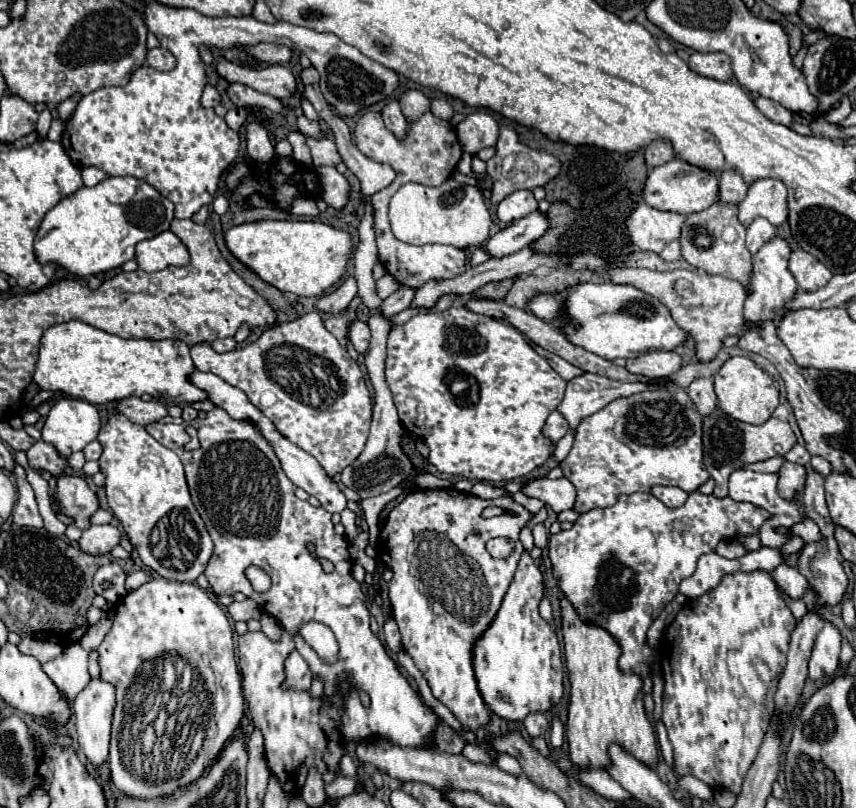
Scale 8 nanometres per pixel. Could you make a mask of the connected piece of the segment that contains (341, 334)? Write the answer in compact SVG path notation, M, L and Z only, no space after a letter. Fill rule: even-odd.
M357 295L353 301L351 301L351 305L349 305L349 309L347 309L347 315L335 315L335 317L329 317L327 321L325 321L325 327L341 341L341 345L345 345L347 343L347 331L349 331L349 323L351 321L355 321L355 309L359 307L359 303L361 303L361 297Z

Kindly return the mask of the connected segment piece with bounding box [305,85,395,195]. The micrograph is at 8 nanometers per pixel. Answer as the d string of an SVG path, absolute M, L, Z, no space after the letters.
M309 85L305 87L305 95L307 99L311 101L311 105L315 107L315 111L319 113L319 117L323 121L327 121L327 125L331 127L333 131L333 137L335 137L335 145L337 145L337 151L343 159L343 163L359 177L361 181L361 193L363 195L373 195L381 189L385 189L387 185L393 183L395 179L395 171L385 165L385 163L375 163L371 159L367 159L351 141L351 135L349 135L349 129L343 121L343 117L339 117L325 101L325 97L321 95L321 89L319 85Z

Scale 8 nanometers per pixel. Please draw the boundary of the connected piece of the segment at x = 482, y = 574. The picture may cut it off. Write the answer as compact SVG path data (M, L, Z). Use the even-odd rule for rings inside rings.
M431 489L431 491L415 491L407 495L401 503L397 503L387 517L387 523L381 527L377 553L381 561L393 571L393 579L389 581L389 601L393 619L401 631L403 649L413 657L419 671L429 681L433 695L443 701L453 715L463 723L465 729L479 729L491 721L491 713L479 693L475 671L473 671L473 649L477 639L487 631L489 623L495 619L505 591L513 579L517 569L517 559L521 557L521 541L519 531L527 525L531 513L517 505L511 497L499 499L479 499L471 493L461 493L457 489ZM485 507L501 507L505 513L499 517L483 519L481 511ZM493 537L513 539L515 549L505 559L493 559L485 543Z

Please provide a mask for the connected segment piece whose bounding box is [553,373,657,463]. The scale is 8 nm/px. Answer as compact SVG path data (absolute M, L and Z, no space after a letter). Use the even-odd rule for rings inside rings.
M583 373L579 377L573 377L571 381L567 381L567 391L565 391L565 397L563 401L557 405L557 411L569 421L569 433L555 445L553 449L553 457L557 463L561 463L569 449L573 447L573 431L577 427L577 423L581 423L581 419L597 413L601 407L605 407L609 401L617 399L617 397L629 397L629 395L635 395L635 393L641 393L645 389L657 389L655 385L647 385L647 383L621 383L621 381L613 381L613 379L605 379L601 375L595 375L595 373Z

